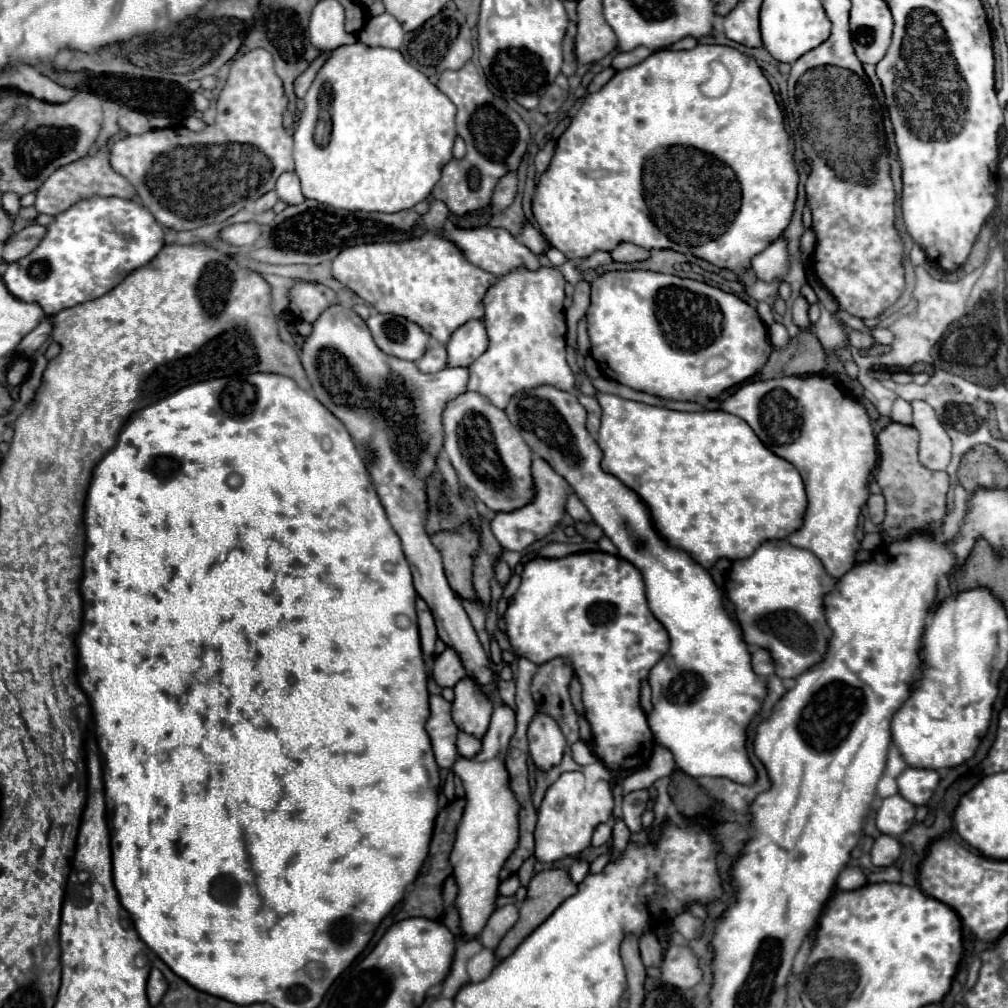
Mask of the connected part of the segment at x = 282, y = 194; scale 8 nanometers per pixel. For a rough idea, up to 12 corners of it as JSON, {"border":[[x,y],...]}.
{"border":[[283,173],[275,193],[287,205],[305,201],[297,173]]}

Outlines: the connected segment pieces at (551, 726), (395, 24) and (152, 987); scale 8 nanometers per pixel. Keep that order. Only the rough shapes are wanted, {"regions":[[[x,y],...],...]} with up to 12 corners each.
{"regions":[[[551,717],[529,725],[529,755],[541,771],[559,765],[567,741]],[[393,15],[367,21],[359,39],[371,47],[399,49],[405,31]],[[157,967],[147,981],[147,997],[151,1007],[161,1001],[167,981]]]}

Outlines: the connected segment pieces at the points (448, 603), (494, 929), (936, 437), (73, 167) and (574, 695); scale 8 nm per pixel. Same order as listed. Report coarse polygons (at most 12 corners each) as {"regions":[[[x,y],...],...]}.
{"regions":[[[345,305],[301,347],[345,423],[439,637],[493,699],[491,661],[425,531],[443,405],[467,367],[421,373]],[[515,905],[499,907],[481,931],[479,943],[495,951],[519,919]],[[913,401],[919,461],[941,471],[951,461],[951,439],[935,409]],[[99,147],[39,187],[39,213],[59,215],[81,199],[131,199]],[[571,679],[571,701],[581,715],[581,683]]]}

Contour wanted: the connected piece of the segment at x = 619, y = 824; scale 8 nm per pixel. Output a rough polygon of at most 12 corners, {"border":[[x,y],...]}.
{"border":[[617,819],[613,825],[613,859],[627,847],[631,831]]}

